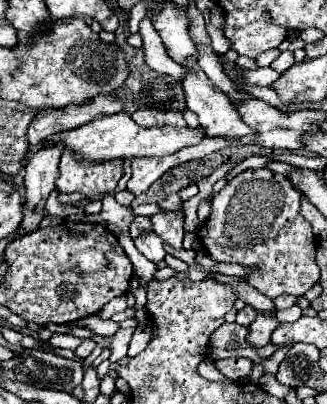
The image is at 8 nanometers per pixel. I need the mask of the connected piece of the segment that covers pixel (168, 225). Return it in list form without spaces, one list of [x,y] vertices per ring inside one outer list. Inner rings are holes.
[[[161,210],[155,216],[151,216],[153,230],[163,238],[165,244],[171,244],[173,248],[181,248],[183,242],[183,214],[173,210]]]

